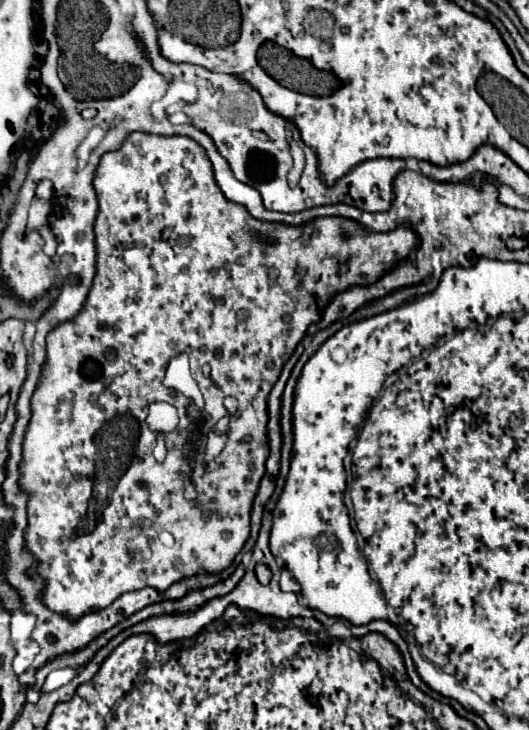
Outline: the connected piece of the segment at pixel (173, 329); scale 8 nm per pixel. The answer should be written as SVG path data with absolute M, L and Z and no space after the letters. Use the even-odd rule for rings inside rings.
M131 133L125 145L121 147L121 151L103 155L97 167L93 185L99 197L99 215L95 221L97 275L93 279L93 287L87 297L87 303L83 311L77 315L77 319L55 327L47 337L47 363L43 365L41 383L37 391L33 393L33 419L25 435L25 455L21 463L21 487L31 495L29 505L27 505L29 525L25 531L25 539L27 539L29 551L35 557L39 557L39 575L47 583L43 601L51 611L65 613L65 615L69 613L71 619L85 615L85 611L107 607L109 603L113 603L113 599L117 599L119 595L127 591L137 591L147 585L157 587L157 591L165 591L169 585L173 585L177 579L183 579L185 575L195 575L197 571L223 571L231 565L231 561L235 559L235 555L241 551L241 547L245 545L249 537L251 505L253 505L259 481L265 475L265 459L269 455L269 441L265 435L265 427L269 419L267 417L267 395L273 389L273 383L277 383L281 369L285 365L285 359L289 359L289 355L295 351L307 327L321 319L323 293L329 299L337 291L343 291L351 285L369 285L377 281L397 261L407 259L409 253L413 253L419 245L417 235L407 225L401 225L395 231L387 231L387 233L371 233L371 231L365 231L355 221L347 221L341 217L319 217L299 227L259 221L251 217L243 205L237 205L225 199L223 191L215 183L213 165L209 163L205 149L197 141L189 137L179 137L179 135L161 137L161 135L149 135L149 133ZM181 351L189 355L191 365L193 365L193 375L199 387L217 387L219 393L233 395L239 403L237 413L231 415L229 441L223 449L223 473L227 475L223 475L223 481L217 483L215 493L211 493L211 497L207 495L207 505L201 505L197 501L187 501L183 497L181 457L169 455L165 463L157 463L153 459L155 433L145 423L149 405L155 401L165 401L171 405L187 405L187 401L175 401L175 391L167 389L161 383L169 359ZM203 365L211 367L209 377L203 375L201 371ZM127 413L131 413L139 421L139 427L123 427L127 425L123 421ZM119 465L129 465L121 477L119 477Z

